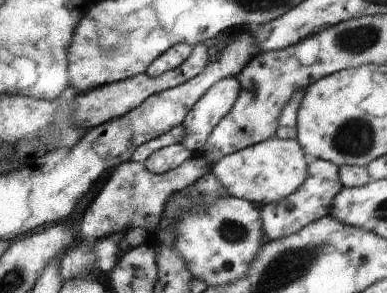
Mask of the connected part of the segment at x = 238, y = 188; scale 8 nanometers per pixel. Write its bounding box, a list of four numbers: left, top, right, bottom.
[211,137,309,205]

